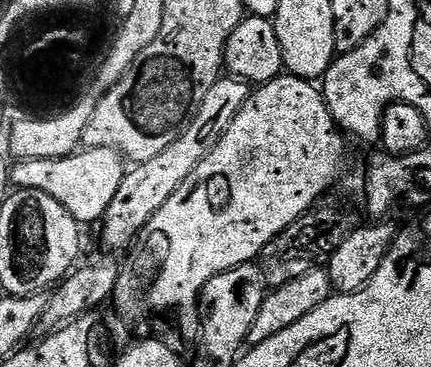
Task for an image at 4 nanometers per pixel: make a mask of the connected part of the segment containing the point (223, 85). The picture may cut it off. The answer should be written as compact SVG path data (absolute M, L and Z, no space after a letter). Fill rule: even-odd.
M218 78L211 92L207 92L207 97L203 99L197 113L189 119L185 129L170 146L163 148L159 156L126 169L123 184L119 184L119 192L115 192L115 200L111 200L99 226L101 242L107 249L124 251L134 245L135 239L151 220L151 216L155 216L155 212L159 212L159 208L163 208L163 204L171 200L171 196L183 184L183 180L187 180L187 176L191 176L191 172L195 172L195 168L199 168L201 161L213 151L215 144L219 144L223 132L227 132L231 120L235 120L250 93L250 83L244 82L242 78Z

